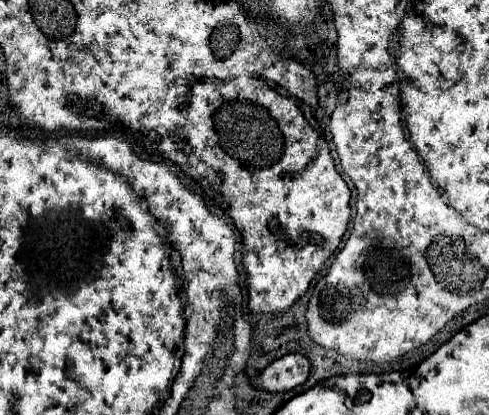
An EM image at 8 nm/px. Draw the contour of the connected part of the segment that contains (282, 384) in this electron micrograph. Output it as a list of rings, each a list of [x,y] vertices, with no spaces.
[[[289,354],[259,372],[259,376],[253,378],[253,384],[265,392],[289,392],[307,380],[309,366],[311,364],[305,356]]]

